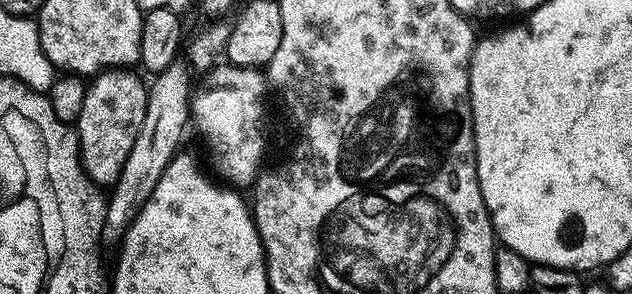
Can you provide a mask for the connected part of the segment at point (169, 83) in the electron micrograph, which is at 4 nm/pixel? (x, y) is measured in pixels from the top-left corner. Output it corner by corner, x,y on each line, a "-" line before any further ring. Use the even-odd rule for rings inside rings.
177,63
151,78
142,131
138,131
138,139
134,139
134,148
122,167
122,175
111,186
106,197
106,219
102,223
101,246
116,247
124,241
136,216
142,211
142,207
146,207
146,199
154,195
154,187
158,187
162,171
166,171
166,167
181,148
180,140
184,137
184,128
190,125
190,98
194,93
194,89
188,86
188,73
190,74
190,69
187,64

